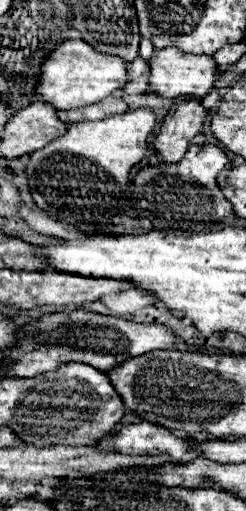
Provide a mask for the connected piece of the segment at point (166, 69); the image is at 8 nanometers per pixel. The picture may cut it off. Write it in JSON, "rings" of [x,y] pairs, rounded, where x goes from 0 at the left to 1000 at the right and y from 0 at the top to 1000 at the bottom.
{"rings":[[[687,90],[687,94],[663,94],[663,98],[630,98],[606,114],[606,172],[614,180],[646,184],[654,192],[736,192],[736,188],[833,188],[874,157],[890,153],[890,141],[874,133],[874,117],[866,110],[793,110],[793,106],[760,106],[760,102],[736,102],[728,94],[711,90]]]}

